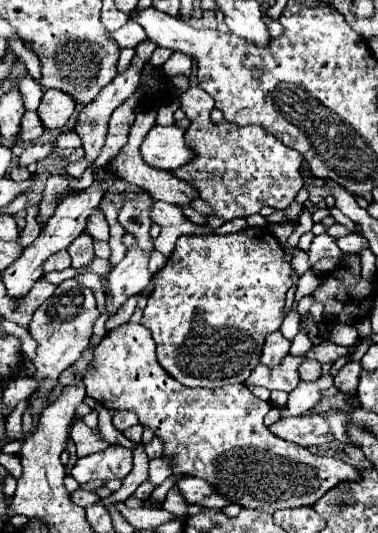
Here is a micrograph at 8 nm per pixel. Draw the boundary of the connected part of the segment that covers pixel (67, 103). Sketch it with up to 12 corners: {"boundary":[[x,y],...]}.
{"boundary":[[46,90],[38,116],[46,128],[64,128],[76,100]]}

